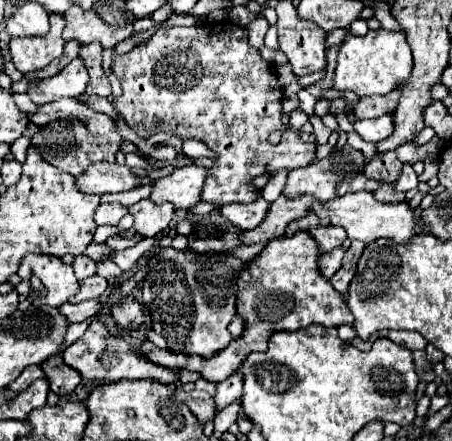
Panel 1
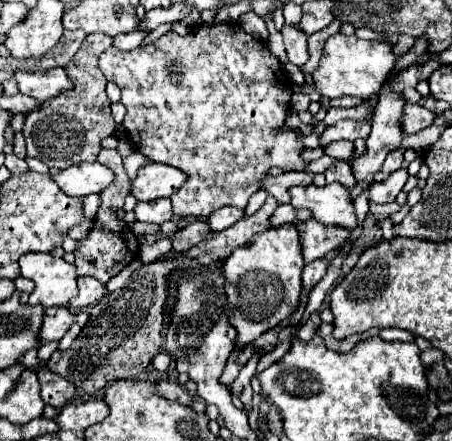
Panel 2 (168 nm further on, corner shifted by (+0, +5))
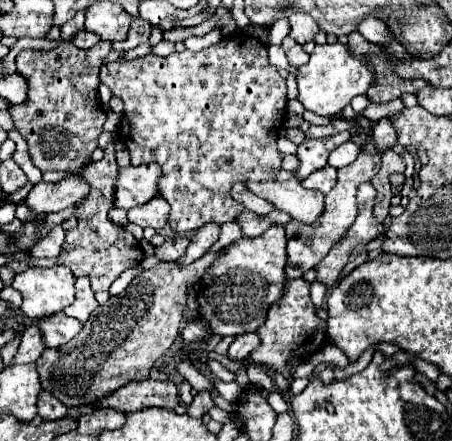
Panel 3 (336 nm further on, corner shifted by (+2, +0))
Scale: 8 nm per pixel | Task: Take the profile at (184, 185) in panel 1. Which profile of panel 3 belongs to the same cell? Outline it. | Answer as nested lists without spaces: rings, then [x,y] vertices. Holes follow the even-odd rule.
[[[157,163],[119,169],[115,207],[131,209],[137,205],[145,205],[147,201],[157,197],[161,175],[163,173]]]

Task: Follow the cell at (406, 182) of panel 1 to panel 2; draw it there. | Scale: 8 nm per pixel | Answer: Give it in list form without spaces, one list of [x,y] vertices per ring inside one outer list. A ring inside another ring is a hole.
[[[405,168],[395,170],[387,180],[373,182],[369,188],[369,202],[393,202],[397,194],[403,190],[409,174]]]

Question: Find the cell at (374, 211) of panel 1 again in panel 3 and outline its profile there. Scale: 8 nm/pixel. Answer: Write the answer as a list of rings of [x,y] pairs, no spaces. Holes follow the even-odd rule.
[[[297,179],[283,183],[247,181],[247,187],[301,223],[315,223],[325,211],[325,195],[315,189],[305,189]]]

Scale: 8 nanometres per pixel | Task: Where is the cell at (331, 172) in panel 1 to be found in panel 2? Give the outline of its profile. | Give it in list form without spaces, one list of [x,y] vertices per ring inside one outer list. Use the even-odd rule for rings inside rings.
[[[285,172],[281,176],[263,176],[261,182],[261,190],[265,190],[269,196],[275,196],[279,204],[287,204],[289,202],[289,188],[291,186],[307,186],[311,184],[315,174],[307,174],[307,172]]]

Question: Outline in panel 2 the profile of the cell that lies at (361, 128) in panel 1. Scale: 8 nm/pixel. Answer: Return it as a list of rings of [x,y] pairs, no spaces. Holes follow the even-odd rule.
[[[339,120],[333,126],[327,126],[325,132],[319,136],[319,146],[325,148],[329,142],[335,140],[357,140],[367,138],[371,132],[369,122],[353,122],[353,120]]]

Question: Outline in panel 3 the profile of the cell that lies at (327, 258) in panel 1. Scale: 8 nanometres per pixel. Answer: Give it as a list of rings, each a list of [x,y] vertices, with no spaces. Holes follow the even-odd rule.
[[[303,277],[287,279],[285,295],[279,299],[279,303],[275,303],[273,309],[269,309],[267,321],[263,323],[263,327],[257,329],[261,343],[249,355],[249,359],[253,363],[257,363],[269,371],[277,371],[277,373],[285,375],[289,381],[291,381],[291,371],[287,367],[287,361],[315,353],[317,349],[323,347],[321,343],[327,341],[327,323],[315,315],[315,307],[309,297],[309,287],[311,287],[311,283],[305,281]]]

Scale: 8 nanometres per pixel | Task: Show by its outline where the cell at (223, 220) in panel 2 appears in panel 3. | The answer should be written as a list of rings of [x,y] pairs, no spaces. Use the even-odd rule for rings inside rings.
[[[205,223],[191,237],[191,243],[187,247],[187,253],[185,253],[185,257],[179,259],[179,263],[193,263],[195,259],[199,259],[219,239],[219,233],[221,233],[221,225],[217,225],[217,223]]]

